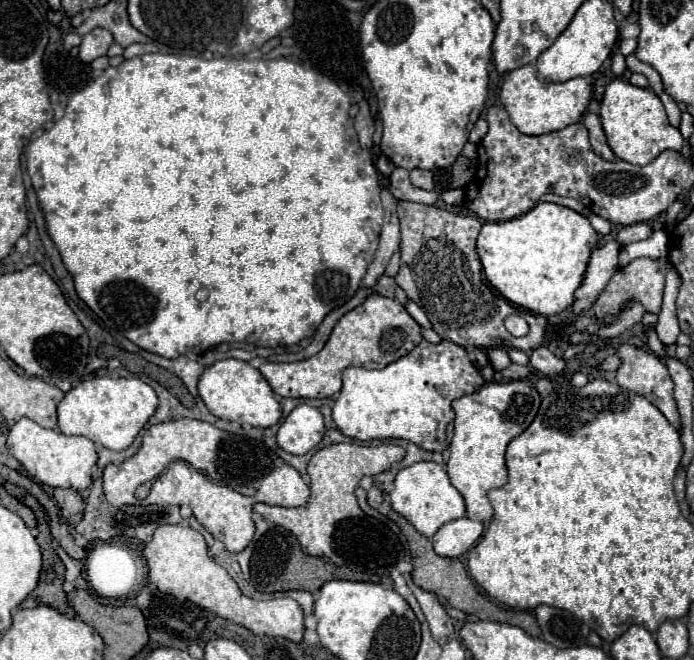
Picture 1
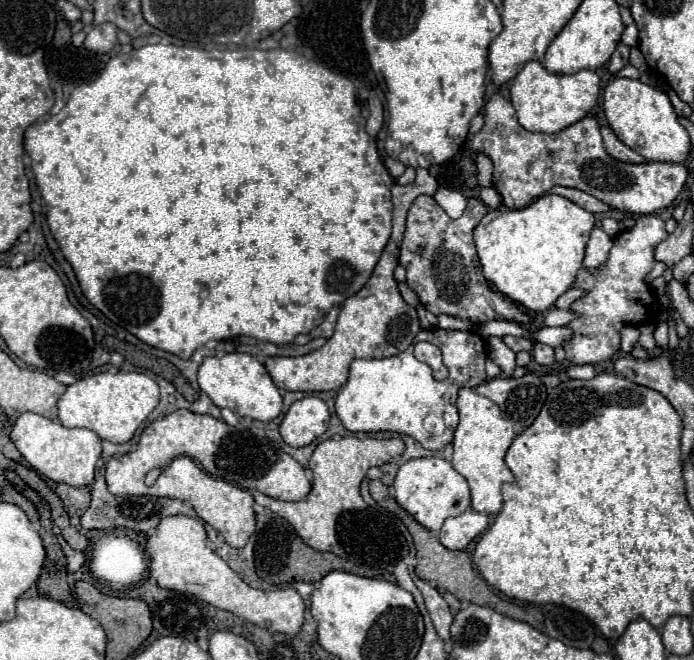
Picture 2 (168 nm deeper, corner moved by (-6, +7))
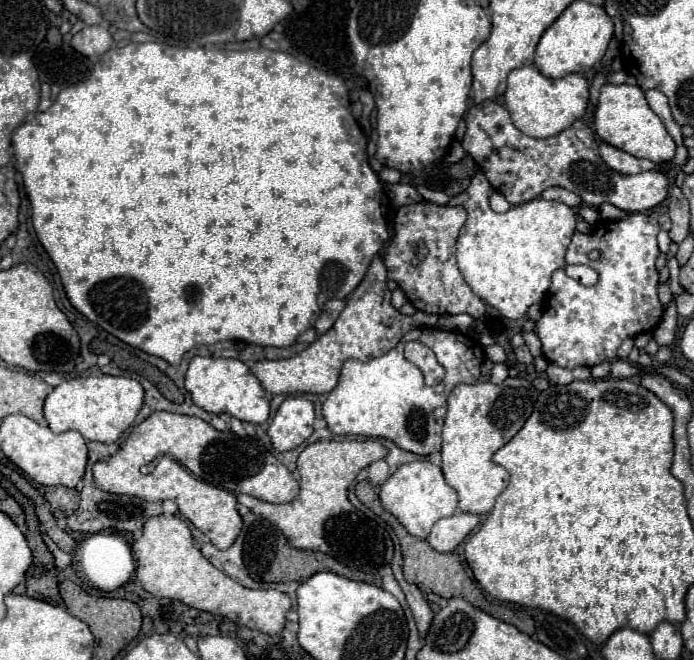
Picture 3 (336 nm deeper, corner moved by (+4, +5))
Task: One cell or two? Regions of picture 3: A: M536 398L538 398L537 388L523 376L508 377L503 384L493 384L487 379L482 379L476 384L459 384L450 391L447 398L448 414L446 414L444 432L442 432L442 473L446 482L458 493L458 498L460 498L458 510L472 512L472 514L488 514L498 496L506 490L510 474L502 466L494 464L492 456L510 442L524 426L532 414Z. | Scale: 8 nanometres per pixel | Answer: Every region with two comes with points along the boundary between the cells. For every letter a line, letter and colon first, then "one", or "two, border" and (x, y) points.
A: one

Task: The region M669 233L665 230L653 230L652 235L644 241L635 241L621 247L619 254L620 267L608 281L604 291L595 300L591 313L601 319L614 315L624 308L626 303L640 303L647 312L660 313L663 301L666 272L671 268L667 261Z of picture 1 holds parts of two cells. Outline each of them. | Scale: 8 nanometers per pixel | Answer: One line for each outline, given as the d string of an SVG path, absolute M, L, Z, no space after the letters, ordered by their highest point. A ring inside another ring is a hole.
M653 230L652 235L644 241L635 241L621 247L619 254L620 266L624 267L627 263L639 257L648 257L658 260L667 258L669 244L669 233L665 230Z
M639 257L627 263L624 267L620 266L614 276L608 281L604 291L595 300L593 307L591 307L592 315L598 319L606 315L614 315L619 313L624 308L624 305L631 301L643 305L647 312L660 313L665 275L670 268L670 262L667 261L667 258L654 260L648 257Z

